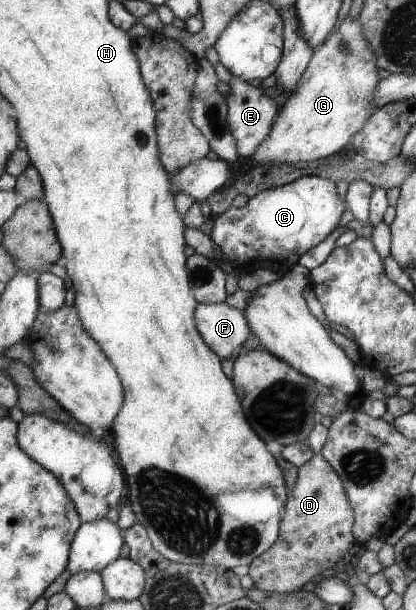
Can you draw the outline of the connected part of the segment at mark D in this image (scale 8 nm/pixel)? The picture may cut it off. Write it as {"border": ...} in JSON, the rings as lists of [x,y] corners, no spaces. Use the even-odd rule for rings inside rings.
{"border":[[[314,454],[297,467],[297,481],[285,503],[277,541],[248,565],[253,585],[270,594],[298,590],[310,577],[338,563],[352,541],[354,519],[340,476],[322,454]]]}

